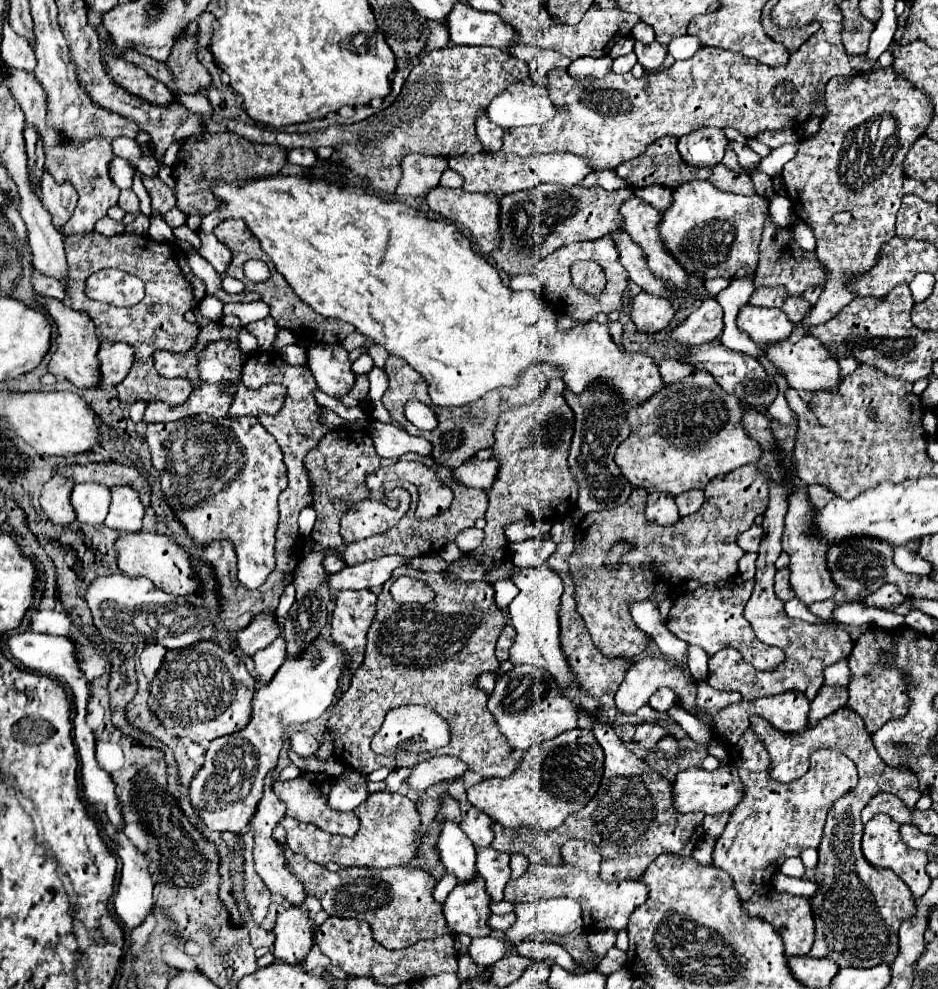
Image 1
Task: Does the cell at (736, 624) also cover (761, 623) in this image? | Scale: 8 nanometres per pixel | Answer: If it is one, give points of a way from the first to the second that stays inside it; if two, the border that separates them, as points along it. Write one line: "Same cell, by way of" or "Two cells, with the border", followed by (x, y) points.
Two cells, with the border (786, 655), (783, 649), (762, 643), (756, 637), (750, 622), (744, 617), (745, 604), (750, 599), (755, 584)

